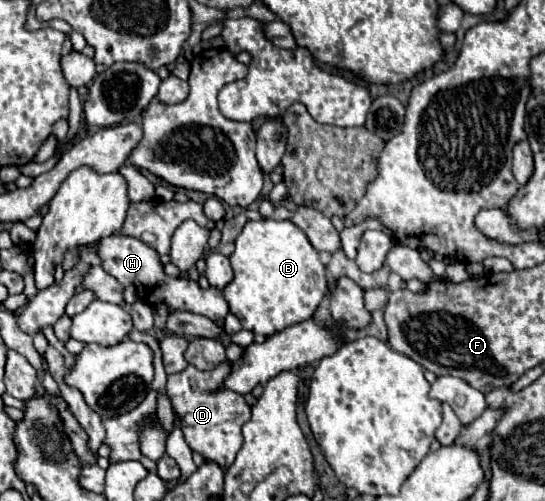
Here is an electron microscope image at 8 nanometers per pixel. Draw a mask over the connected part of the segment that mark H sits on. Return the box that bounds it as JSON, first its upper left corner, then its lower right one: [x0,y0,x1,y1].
[95,234,229,320]

